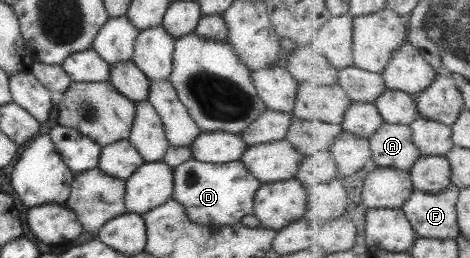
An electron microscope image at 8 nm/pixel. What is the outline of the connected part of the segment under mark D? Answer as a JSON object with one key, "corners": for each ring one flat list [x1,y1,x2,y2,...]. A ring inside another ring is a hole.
{"corners":[[191,158,175,166,172,176,171,198,184,207,187,219,214,227,234,224,242,217,252,215,254,195,262,184,240,161,210,164]]}

